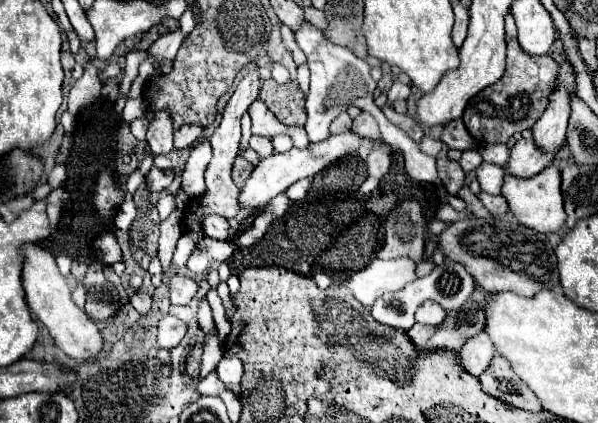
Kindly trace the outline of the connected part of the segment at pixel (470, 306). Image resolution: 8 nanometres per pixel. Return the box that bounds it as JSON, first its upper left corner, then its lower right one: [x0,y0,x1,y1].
[406,289,484,353]

